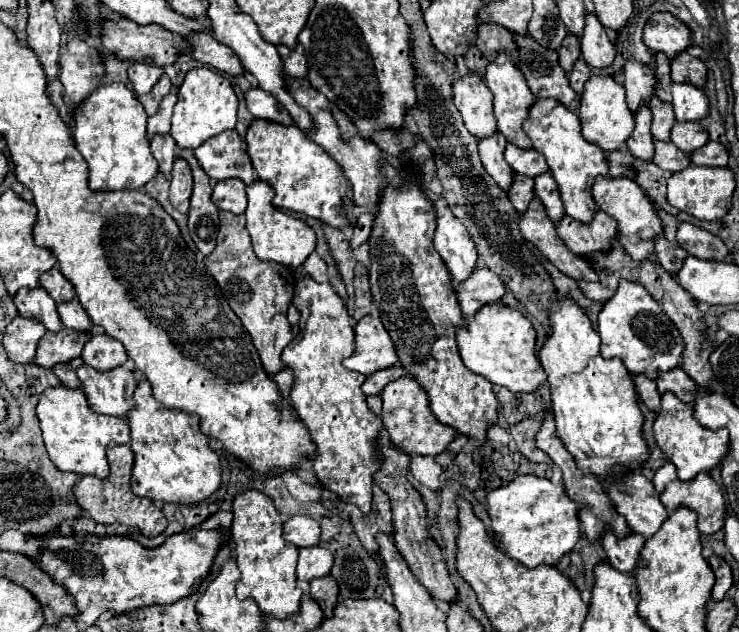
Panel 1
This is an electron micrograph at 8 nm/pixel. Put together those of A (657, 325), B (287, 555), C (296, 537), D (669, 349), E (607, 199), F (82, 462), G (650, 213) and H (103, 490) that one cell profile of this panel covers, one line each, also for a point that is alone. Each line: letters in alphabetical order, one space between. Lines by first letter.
A D
B
C
E G
F
H

